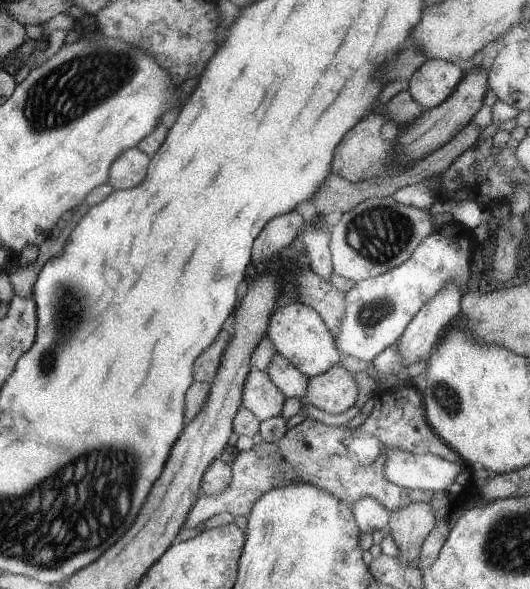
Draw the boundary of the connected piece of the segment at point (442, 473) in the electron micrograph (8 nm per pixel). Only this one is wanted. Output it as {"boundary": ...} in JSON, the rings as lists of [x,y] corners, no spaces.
{"boundary":[[[392,446],[388,460],[384,460],[384,476],[392,484],[404,488],[420,488],[421,491],[447,491],[465,463],[446,461],[435,455],[412,454],[408,450]]]}

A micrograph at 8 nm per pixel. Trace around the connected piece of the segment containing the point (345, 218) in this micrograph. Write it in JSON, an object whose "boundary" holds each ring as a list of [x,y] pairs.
{"boundary":[[[392,197],[368,198],[342,214],[336,226],[331,227],[329,248],[332,254],[333,272],[354,283],[379,276],[410,259],[414,250],[434,232],[431,217],[424,209],[404,206]]]}

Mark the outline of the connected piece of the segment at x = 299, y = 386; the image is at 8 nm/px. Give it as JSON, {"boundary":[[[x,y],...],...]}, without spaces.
{"boundary":[[[277,351],[272,354],[272,360],[266,372],[285,397],[304,399],[306,396],[308,378]]]}

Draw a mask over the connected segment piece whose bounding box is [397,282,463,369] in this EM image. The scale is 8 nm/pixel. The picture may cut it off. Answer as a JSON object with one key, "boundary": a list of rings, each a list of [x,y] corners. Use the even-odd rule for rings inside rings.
{"boundary":[[[446,282],[436,294],[434,298],[430,298],[422,310],[412,318],[408,324],[404,334],[397,341],[398,354],[402,358],[402,364],[408,369],[415,362],[422,360],[422,358],[430,357],[433,353],[432,348],[438,342],[438,336],[445,326],[448,326],[450,320],[454,319],[459,312],[461,312],[461,300],[463,298],[462,288],[456,282]]]}

